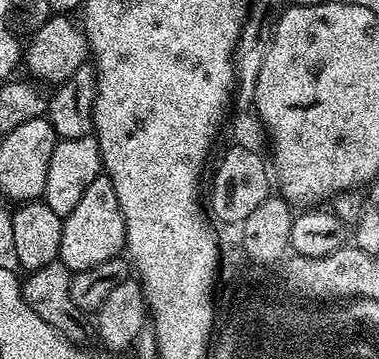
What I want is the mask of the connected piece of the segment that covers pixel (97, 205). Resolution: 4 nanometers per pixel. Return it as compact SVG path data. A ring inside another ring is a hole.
M105 173L96 177L76 204L72 213L64 216L58 242L58 259L71 273L92 269L109 259L117 259L126 245L126 226L120 213L120 201L116 201L116 189Z

